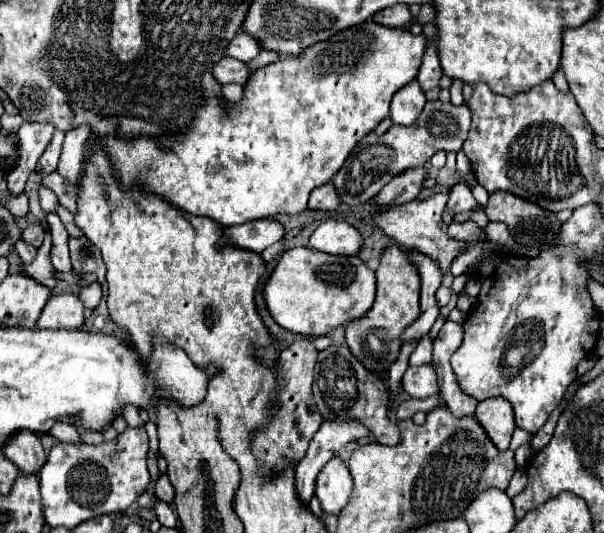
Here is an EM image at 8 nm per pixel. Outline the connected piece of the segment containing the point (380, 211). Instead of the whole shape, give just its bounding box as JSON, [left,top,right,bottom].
[372,193,472,269]

